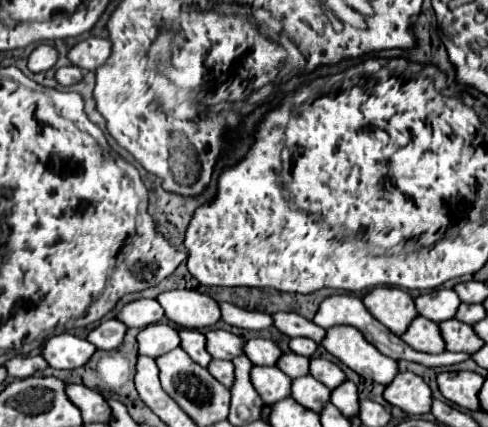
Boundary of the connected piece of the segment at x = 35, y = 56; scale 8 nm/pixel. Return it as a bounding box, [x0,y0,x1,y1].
[29,43,59,73]

